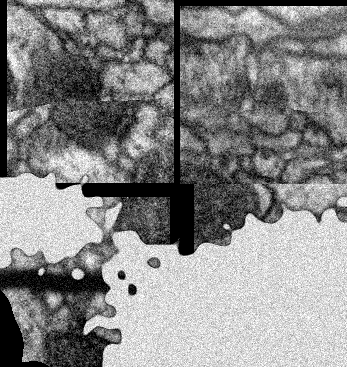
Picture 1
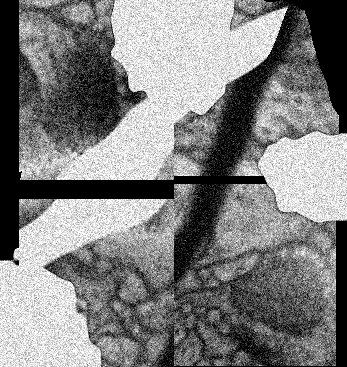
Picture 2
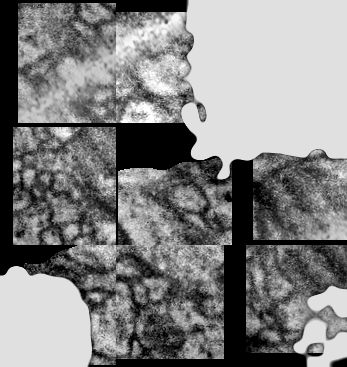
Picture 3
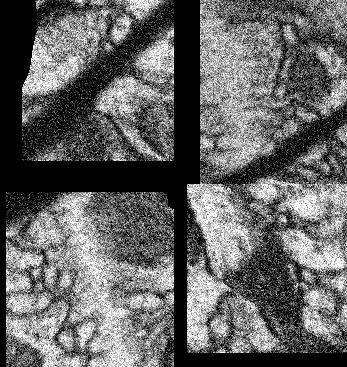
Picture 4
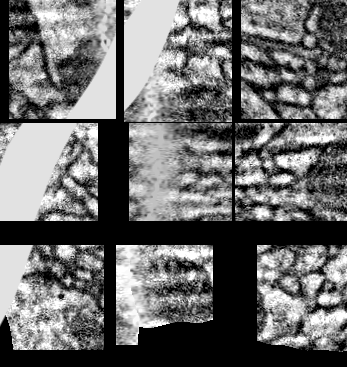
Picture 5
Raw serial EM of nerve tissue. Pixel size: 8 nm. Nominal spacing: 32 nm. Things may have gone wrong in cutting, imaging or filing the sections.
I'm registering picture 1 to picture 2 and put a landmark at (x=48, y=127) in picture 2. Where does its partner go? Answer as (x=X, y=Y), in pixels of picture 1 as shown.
(x=62, y=126)

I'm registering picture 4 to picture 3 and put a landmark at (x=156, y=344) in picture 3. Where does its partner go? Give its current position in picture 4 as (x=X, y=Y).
(x=299, y=83)

